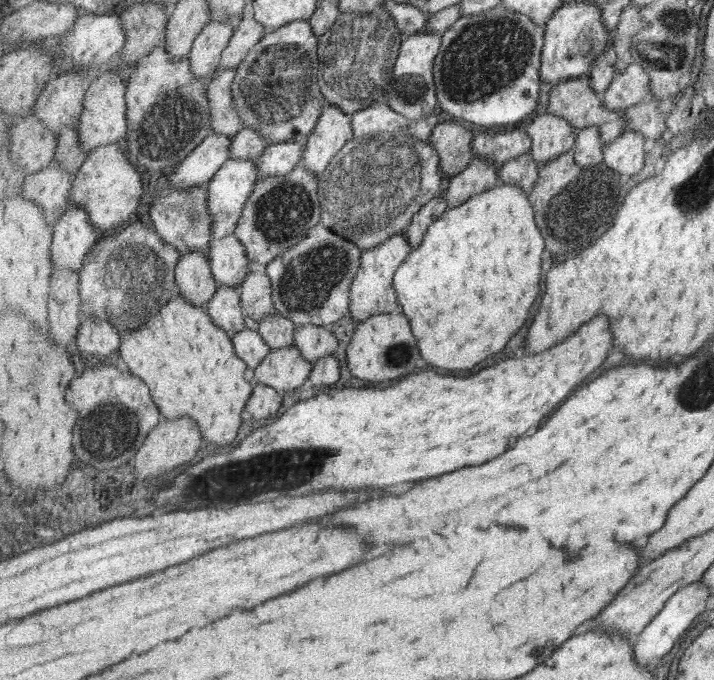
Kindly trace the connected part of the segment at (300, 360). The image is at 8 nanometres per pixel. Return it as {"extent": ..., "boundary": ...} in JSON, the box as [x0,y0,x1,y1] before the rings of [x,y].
{"extent":[254,345,314,393],"boundary":[[[295,345],[272,349],[255,369],[254,378],[257,383],[267,384],[280,393],[285,390],[299,391],[310,378],[314,363],[305,360],[301,348]]]}

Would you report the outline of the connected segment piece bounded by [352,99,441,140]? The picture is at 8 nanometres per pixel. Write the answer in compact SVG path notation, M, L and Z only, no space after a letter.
M385 100L376 101L370 108L360 110L352 116L355 139L368 139L385 132L401 132L401 135L415 136L418 140L430 139L434 128L439 124L441 111L438 109L429 119L417 121L407 119L399 112L394 112Z

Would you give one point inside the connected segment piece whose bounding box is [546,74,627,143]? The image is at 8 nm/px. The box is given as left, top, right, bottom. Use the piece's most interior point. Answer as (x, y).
(575, 100)

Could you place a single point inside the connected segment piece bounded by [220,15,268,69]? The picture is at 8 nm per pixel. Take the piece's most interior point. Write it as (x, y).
(249, 33)

